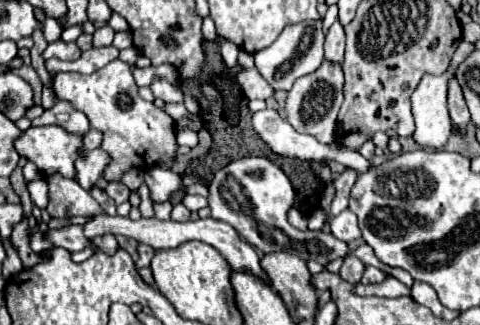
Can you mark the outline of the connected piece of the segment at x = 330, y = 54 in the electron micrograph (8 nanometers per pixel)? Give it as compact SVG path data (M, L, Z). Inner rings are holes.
M335 22L329 28L329 34L325 38L325 60L335 62L335 64L343 64L343 50L345 50L345 34L343 34L343 26L339 22Z

